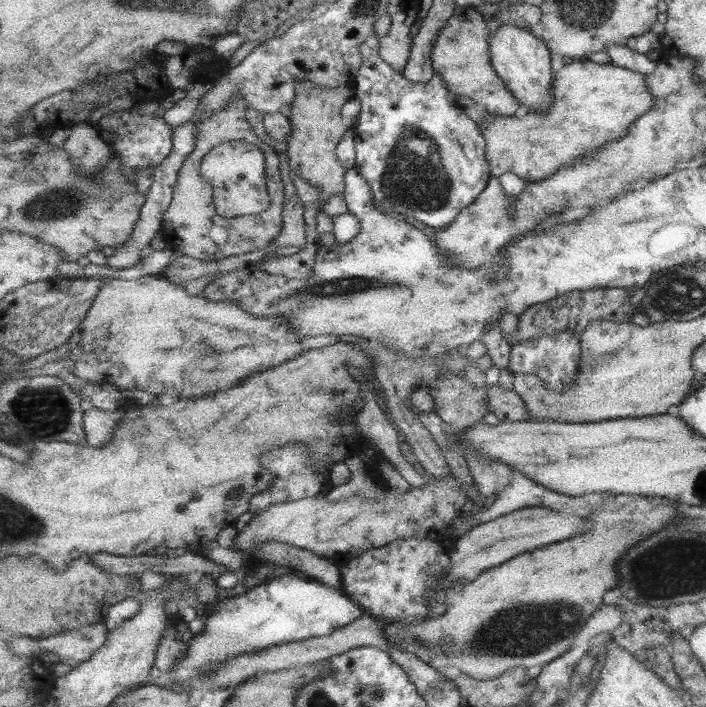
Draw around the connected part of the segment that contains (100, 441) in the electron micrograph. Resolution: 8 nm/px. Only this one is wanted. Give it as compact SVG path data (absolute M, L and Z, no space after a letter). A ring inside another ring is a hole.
M86 406L84 412L84 430L90 446L99 448L113 439L117 421L107 418L110 412L92 406Z

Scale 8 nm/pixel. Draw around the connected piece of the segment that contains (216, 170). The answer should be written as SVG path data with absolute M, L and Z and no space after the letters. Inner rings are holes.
M248 140L229 141L211 149L201 165L202 177L212 184L215 205L225 218L259 214L270 208L272 200L267 186L264 150Z

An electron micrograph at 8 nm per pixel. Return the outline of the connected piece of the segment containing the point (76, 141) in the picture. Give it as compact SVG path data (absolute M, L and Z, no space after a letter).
M78 123L64 142L64 149L72 156L72 163L80 174L96 176L108 165L112 147L100 134L97 126Z

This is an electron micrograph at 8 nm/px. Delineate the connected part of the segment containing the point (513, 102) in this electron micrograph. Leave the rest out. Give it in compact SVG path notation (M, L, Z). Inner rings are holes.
M455 6L453 16L449 18L447 26L441 30L439 38L435 41L431 56L435 67L434 74L444 78L452 94L472 98L490 114L513 116L519 102L491 64L489 45L492 33L487 30L488 22L477 8L465 9L463 6Z

